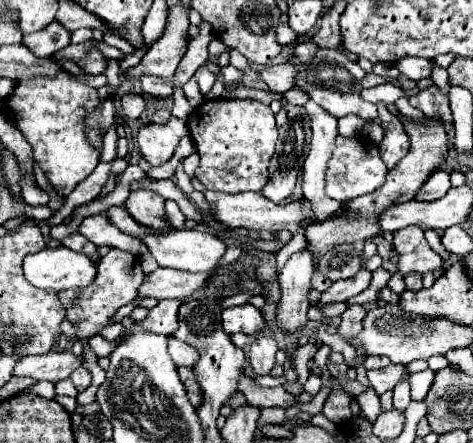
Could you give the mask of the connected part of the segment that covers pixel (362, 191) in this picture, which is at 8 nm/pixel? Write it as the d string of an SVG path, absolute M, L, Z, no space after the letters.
M358 135L354 137L336 137L336 145L334 145L334 153L328 161L328 169L326 169L326 193L328 197L344 203L350 199L356 199L360 195L366 195L370 191L376 191L384 179L386 179L388 169L384 167L380 153L378 153L378 145L364 139L360 141Z

